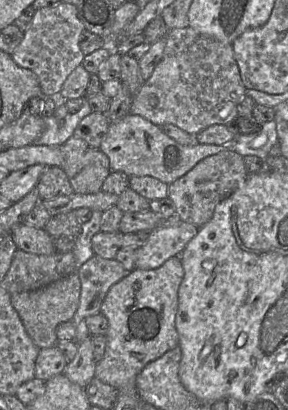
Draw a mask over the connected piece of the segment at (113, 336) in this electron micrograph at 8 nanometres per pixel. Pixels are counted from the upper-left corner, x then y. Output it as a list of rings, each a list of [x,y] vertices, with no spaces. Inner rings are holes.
[[[175,256],[157,269],[135,268],[110,288],[100,309],[108,320],[108,330],[104,356],[96,363],[96,378],[118,391],[133,391],[141,370],[178,346],[175,318],[178,290],[183,277],[181,258]]]

